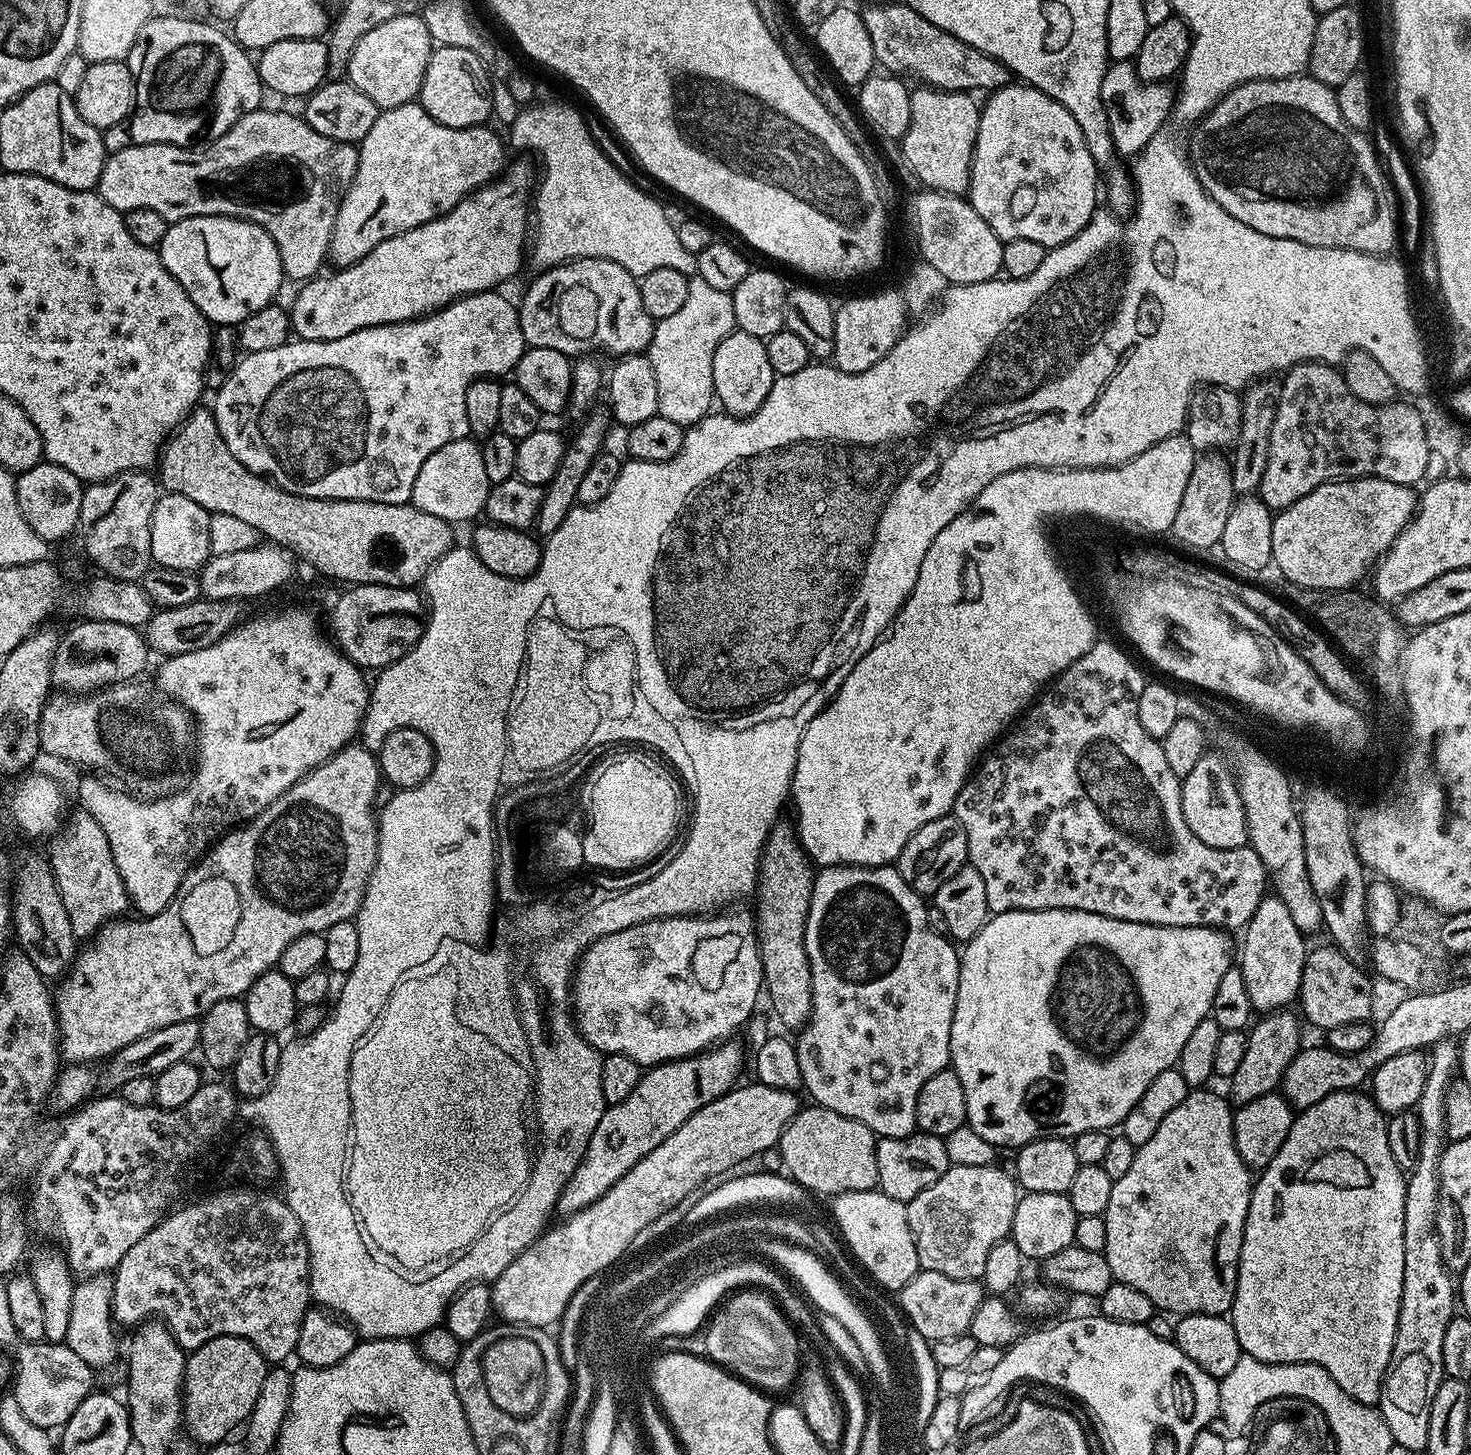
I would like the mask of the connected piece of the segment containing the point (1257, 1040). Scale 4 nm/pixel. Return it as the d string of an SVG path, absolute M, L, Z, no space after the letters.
M1292 1010L1270 1012L1261 1015L1260 1021L1257 1019L1251 1025L1247 1033L1246 1055L1242 1057L1238 1070L1234 1070L1234 1074L1227 1081L1229 1092L1227 1095L1233 1105L1254 1102L1254 1098L1262 1098L1281 1087L1286 1066L1290 1066L1290 1062L1302 1047L1302 1041L1300 1041L1302 1020L1295 1011L1293 1012Z

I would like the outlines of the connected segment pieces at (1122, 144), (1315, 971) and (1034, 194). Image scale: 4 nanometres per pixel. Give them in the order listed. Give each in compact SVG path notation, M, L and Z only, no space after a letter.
M1118 60L1109 63L1104 72L1100 87L1102 106L1110 122L1110 134L1121 157L1135 158L1143 152L1144 147L1165 127L1168 115L1173 115L1176 92L1168 82L1147 84L1138 78L1135 63Z
M1335 946L1327 947L1313 947L1304 963L1298 997L1303 1019L1307 1023L1309 1020L1314 1027L1321 1030L1371 1021L1372 984L1368 981L1367 974L1356 965L1359 963L1353 957Z
M1023 82L1007 84L1005 88L999 88L997 92L991 93L985 100L988 101L983 101L980 110L978 134L970 166L970 182L966 193L968 203L974 206L974 210L978 210L982 222L986 222L986 226L990 226L990 230L994 230L994 234L998 234L1000 240L1027 238L1033 242L1042 242L1042 246L1046 249L1057 248L1070 242L1070 238L1074 238L1074 234L1082 231L1090 222L1093 214L1098 211L1098 204L1096 204L1096 196L1098 200L1098 176L1096 180L1098 166L1090 154L1090 146L1086 146L1086 138L1082 138L1082 126L1078 126L1078 122L1074 122L1074 114L1070 114L1070 110L1066 110L1066 106L1054 102L1054 98L1042 94L1042 90L1033 88L1031 84Z

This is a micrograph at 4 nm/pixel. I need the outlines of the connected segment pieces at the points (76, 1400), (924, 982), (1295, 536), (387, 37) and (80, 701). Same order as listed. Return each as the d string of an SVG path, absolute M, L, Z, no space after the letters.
M32 1341L32 1348L24 1352L24 1360L17 1361L16 1366L18 1370L16 1397L22 1412L36 1426L47 1430L61 1429L94 1388L92 1384L94 1370L67 1343Z
M839 864L833 868L820 868L812 881L812 897L810 898L810 914L806 922L806 954L810 958L810 974L812 975L812 1013L808 1023L795 1037L794 1043L798 1054L798 1066L802 1066L803 1091L813 1096L815 1103L826 1110L834 1110L834 1114L842 1114L842 1118L854 1118L854 1122L862 1122L878 1138L906 1138L917 1131L916 1107L918 1094L934 1074L945 1071L949 1067L950 1054L950 1022L954 1022L954 1006L958 998L958 978L960 977L960 957L957 945L948 936L934 934L927 921L929 905L925 897L920 896L905 880L894 866L883 868L867 868L853 864Z
M1362 476L1355 480L1333 480L1330 484L1310 490L1306 498L1289 508L1281 508L1272 517L1272 564L1289 584L1303 588L1321 588L1327 592L1351 589L1369 575L1376 561L1398 538L1416 512L1418 496L1407 484L1386 482L1377 476Z
M398 14L374 26L370 34L362 34L358 46L354 46L350 54L346 79L349 84L358 86L358 90L362 90L362 94L368 95L382 110L410 104L420 95L422 78L433 51L430 30L426 30L423 15Z
M139 679L124 680L121 684L110 684L87 694L64 694L68 696L53 695L51 699L47 701L44 712L40 716L41 753L43 753L45 757L47 755L57 756L60 760L69 760L72 764L81 764L82 767L88 768L84 770L95 770L105 777L113 776L113 778L108 778L115 781L121 789L127 790L131 795L141 797L145 800L157 800L163 796L173 796L173 794L180 791L180 789L187 788L194 771L194 721L188 709L183 708L177 700L172 699L170 696L165 696L163 692L157 690L151 683L149 683L150 685L140 683L141 681Z

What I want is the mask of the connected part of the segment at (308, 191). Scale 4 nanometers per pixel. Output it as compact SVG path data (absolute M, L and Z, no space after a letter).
M257 110L238 118L222 138L199 150L173 144L134 143L129 143L127 148L116 148L102 166L98 185L100 197L122 213L154 210L169 222L191 216L235 216L237 220L249 220L274 238L284 275L289 281L313 279L328 260L338 210L358 170L360 153L355 144L337 142L334 138L326 138L326 134L318 134L318 130L310 127L299 115L264 111Z

